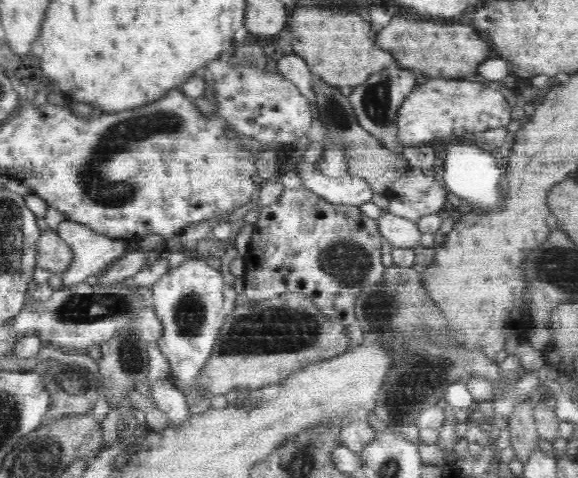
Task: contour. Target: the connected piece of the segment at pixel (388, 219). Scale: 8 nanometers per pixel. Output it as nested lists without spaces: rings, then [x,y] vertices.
[[[386,214],[378,220],[378,225],[393,248],[415,248],[420,244],[422,232],[417,220]]]

